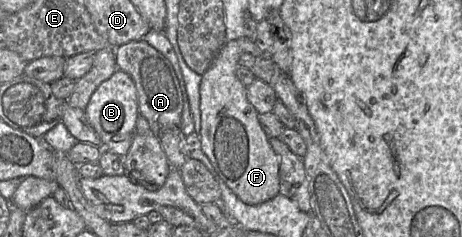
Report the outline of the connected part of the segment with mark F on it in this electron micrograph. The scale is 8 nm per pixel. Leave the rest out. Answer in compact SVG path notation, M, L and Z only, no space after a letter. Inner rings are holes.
M246 36L227 41L221 48L210 67L202 75L200 83L201 131L200 141L202 150L211 161L217 175L234 194L245 204L259 205L271 200L279 194L279 156L273 150L269 138L258 120L258 112L247 99L245 87L236 75L239 67L238 60L243 53L251 53L256 58L271 58Z

